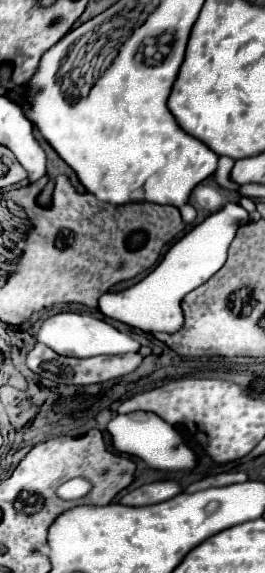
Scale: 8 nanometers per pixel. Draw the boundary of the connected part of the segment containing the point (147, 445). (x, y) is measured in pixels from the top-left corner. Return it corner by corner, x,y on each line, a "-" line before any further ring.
153,412
119,414
109,422
107,430
113,438
113,446
117,452
137,456
155,470
193,470
195,468
193,450
183,444
183,438
179,436
179,432
171,424
161,420

